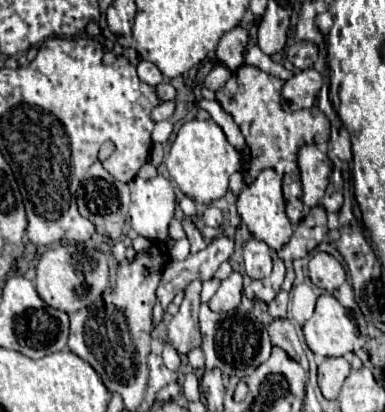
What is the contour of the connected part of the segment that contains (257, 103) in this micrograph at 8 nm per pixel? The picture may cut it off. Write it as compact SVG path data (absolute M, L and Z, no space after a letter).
M240 66L224 88L216 92L216 100L222 110L228 112L234 122L240 126L246 148L242 150L242 174L244 182L252 184L260 170L274 168L282 176L282 191L286 200L286 214L290 222L296 226L306 208L302 204L302 186L300 186L300 170L298 170L298 150L304 144L320 144L330 140L330 122L320 112L318 106L298 112L284 112L280 104L281 90L284 81L270 76L254 66Z

